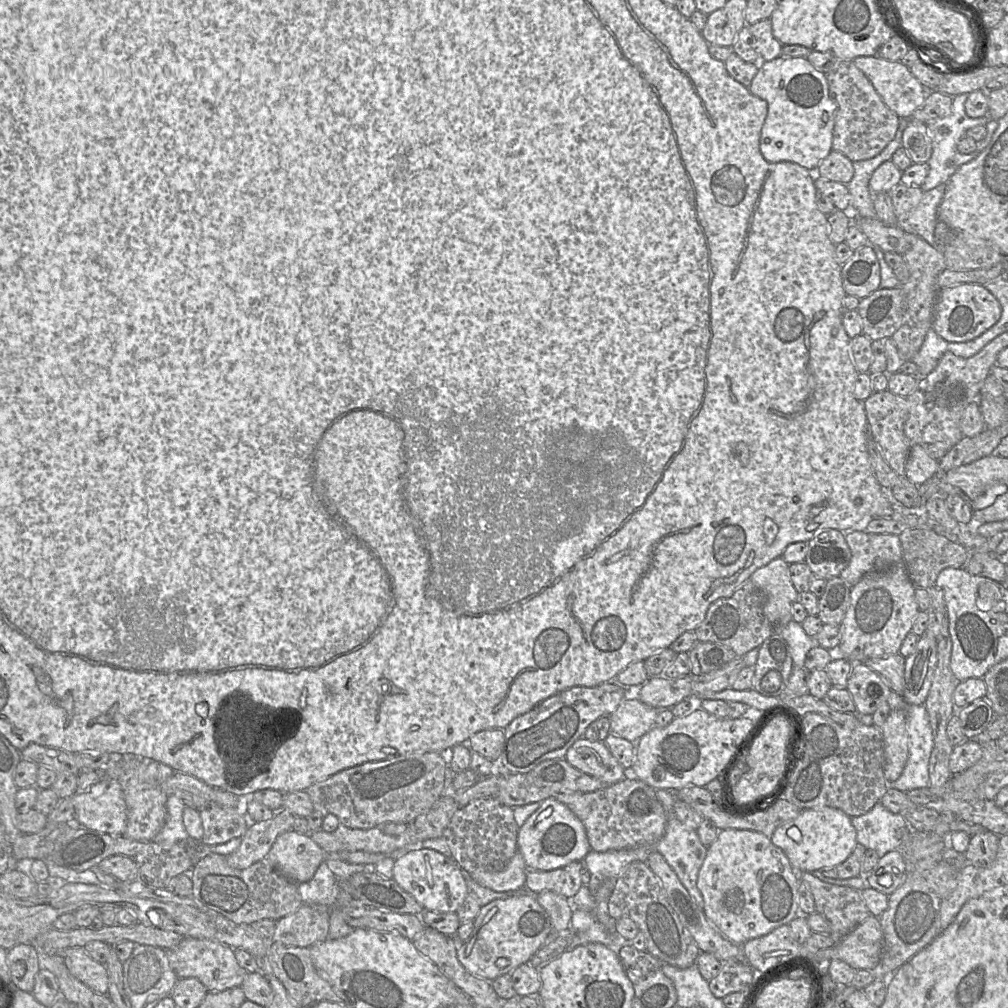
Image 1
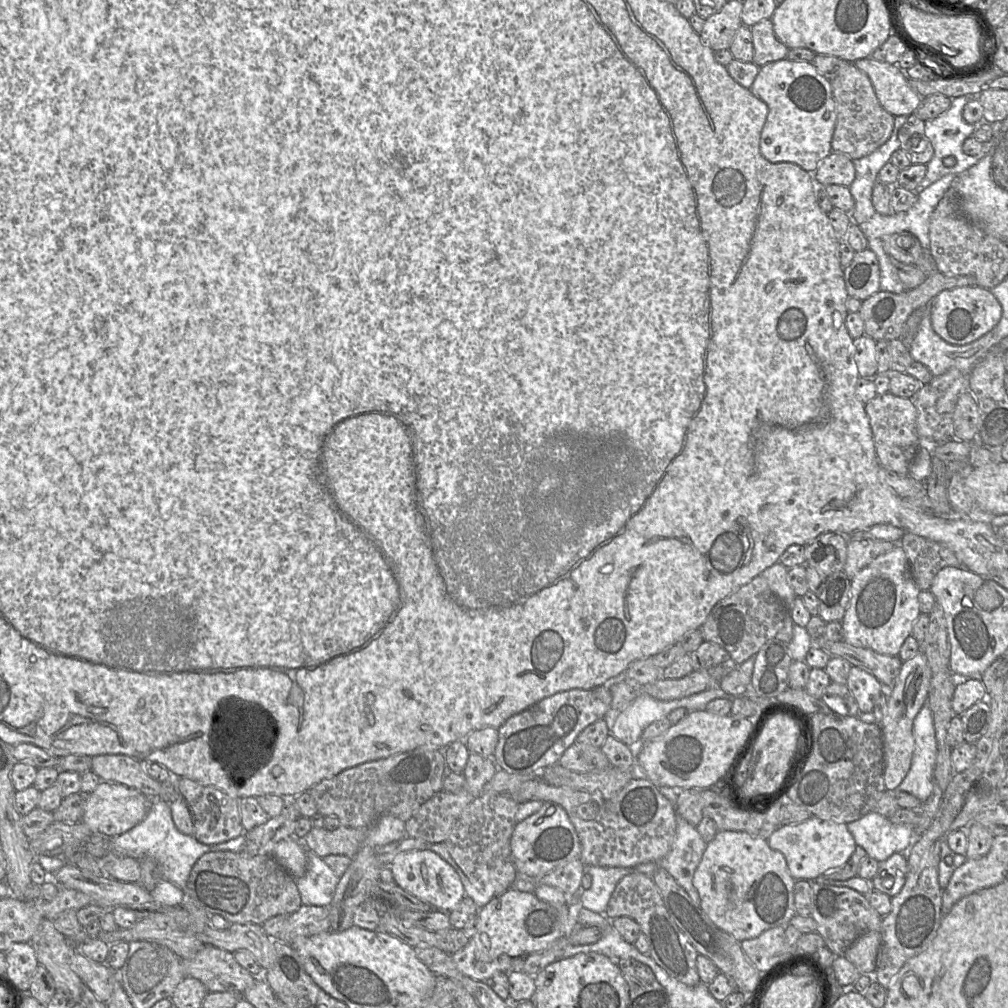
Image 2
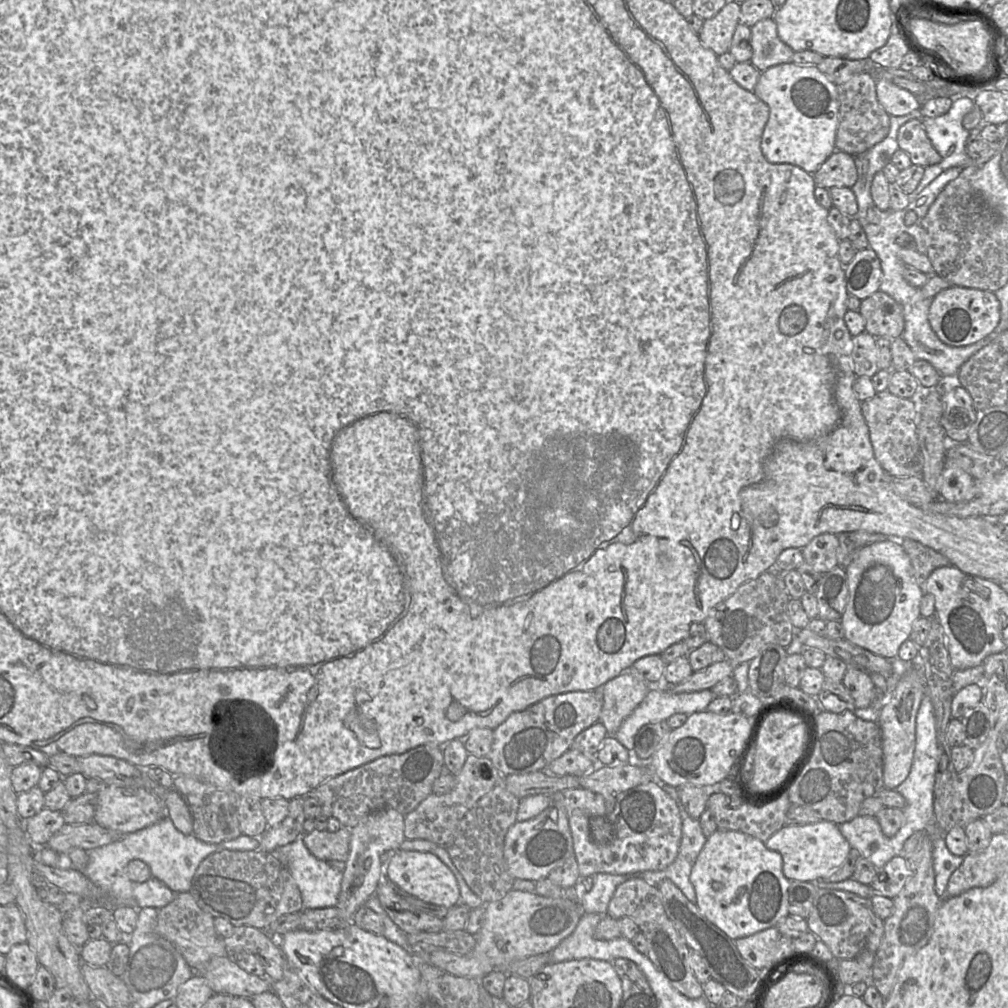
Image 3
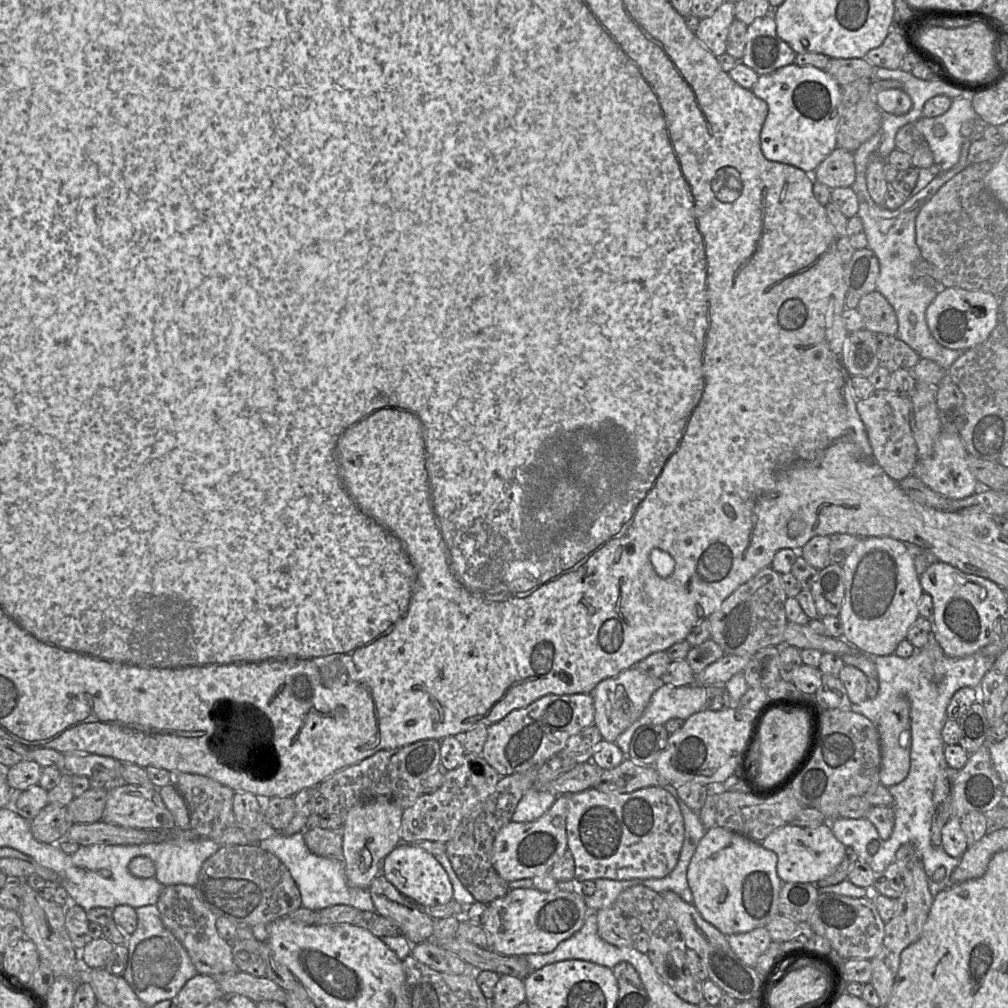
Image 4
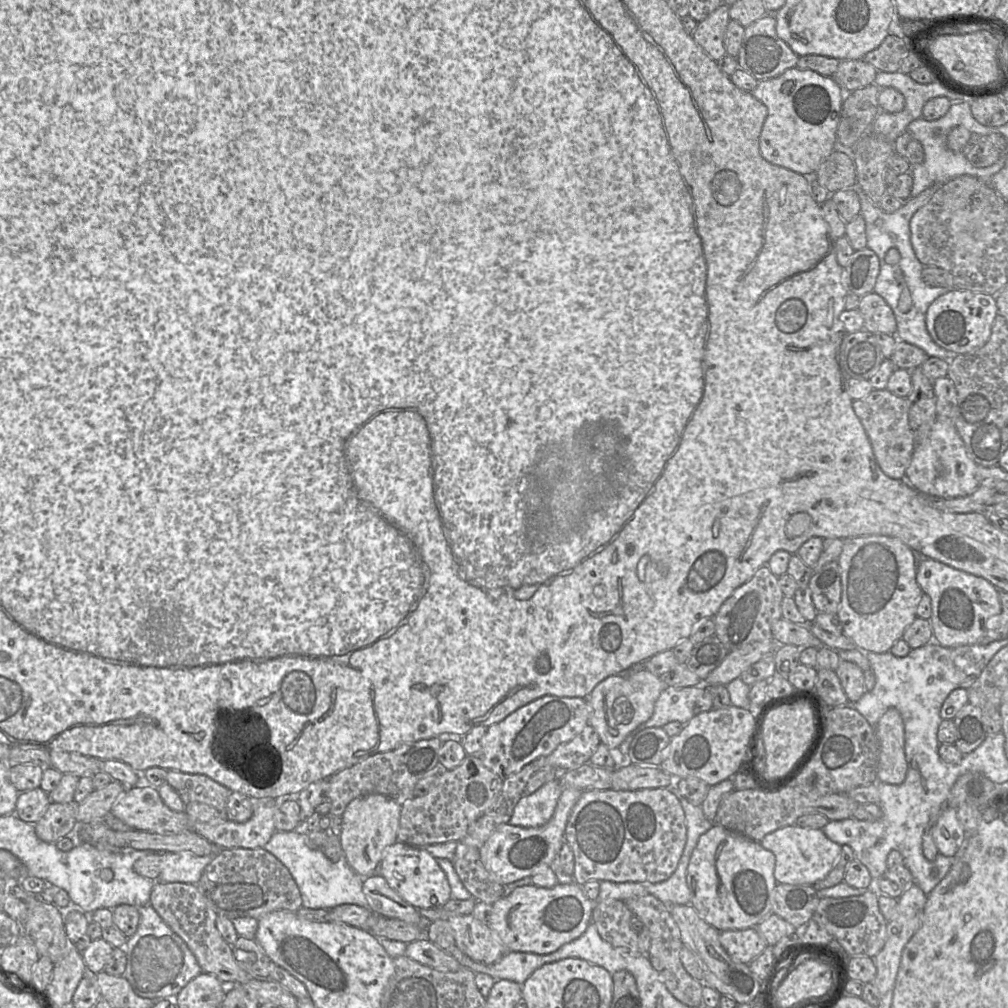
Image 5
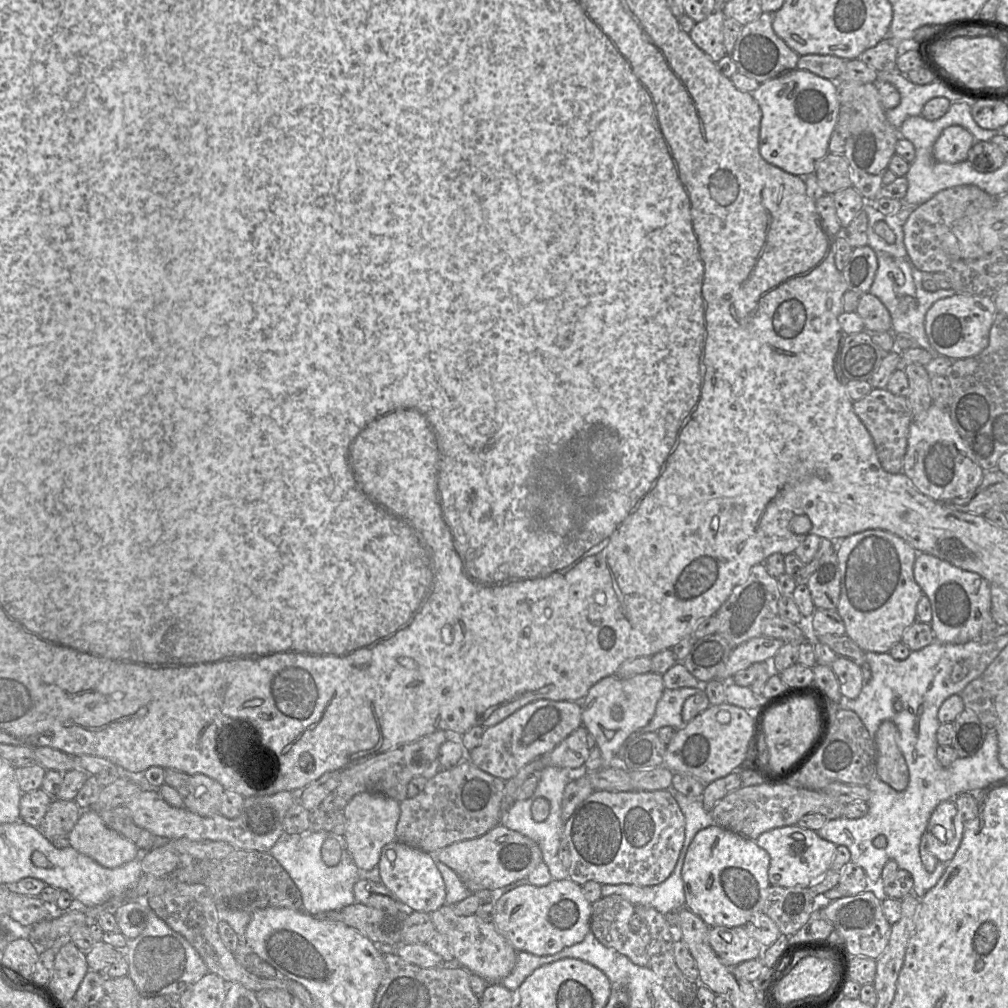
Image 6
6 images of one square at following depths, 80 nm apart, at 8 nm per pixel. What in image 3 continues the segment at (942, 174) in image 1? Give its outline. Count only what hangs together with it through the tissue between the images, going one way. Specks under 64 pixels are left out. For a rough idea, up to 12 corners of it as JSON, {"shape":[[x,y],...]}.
{"shape":[[955,98],[949,111],[921,121],[940,163],[924,168],[910,194],[921,193],[942,172],[976,165],[966,152],[963,117],[975,104]]}

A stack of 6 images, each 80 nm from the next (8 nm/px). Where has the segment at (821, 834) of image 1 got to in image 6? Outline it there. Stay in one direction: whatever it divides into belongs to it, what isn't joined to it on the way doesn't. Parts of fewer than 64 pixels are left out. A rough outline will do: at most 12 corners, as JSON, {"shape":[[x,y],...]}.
{"shape":[[798,825],[755,842],[770,856],[771,886],[808,888],[837,845]]}

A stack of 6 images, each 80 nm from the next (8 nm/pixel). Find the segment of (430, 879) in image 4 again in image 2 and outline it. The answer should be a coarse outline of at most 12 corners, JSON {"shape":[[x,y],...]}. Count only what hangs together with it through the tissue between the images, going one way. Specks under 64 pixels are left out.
{"shape":[[431,850],[399,853],[393,881],[434,909],[465,896],[455,869]]}

